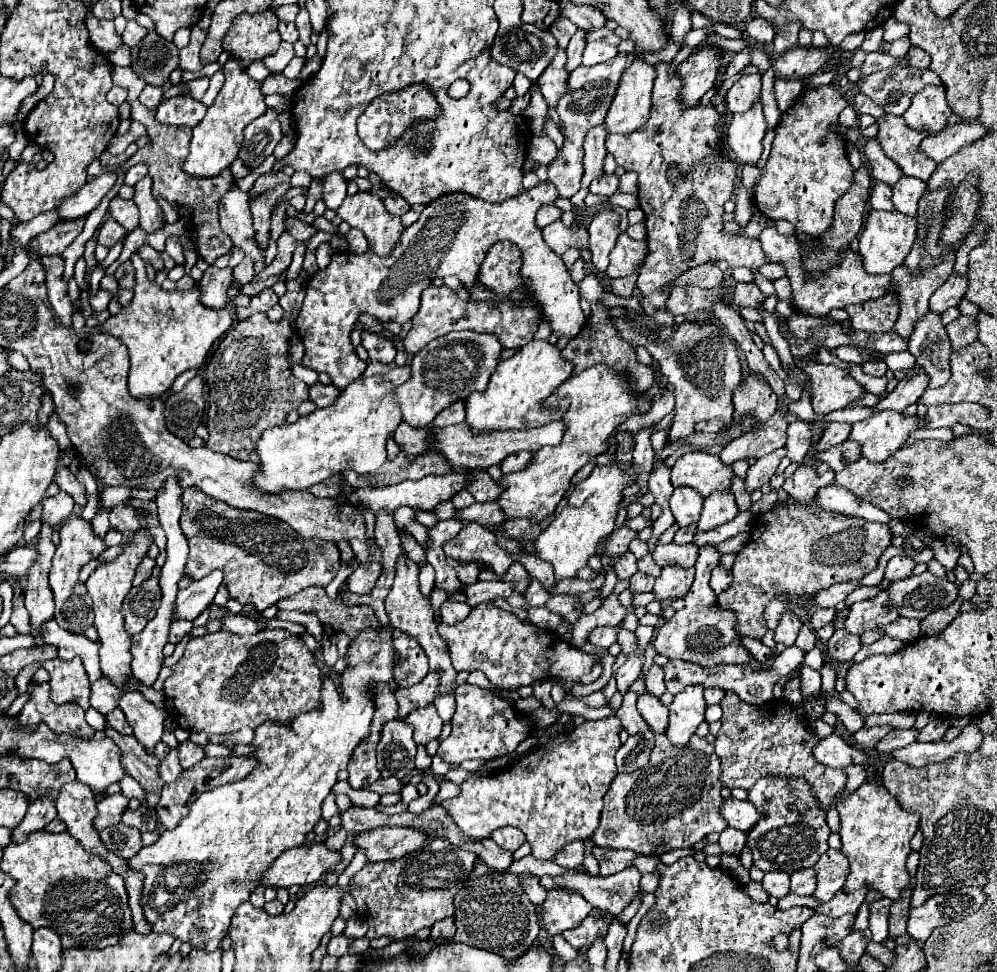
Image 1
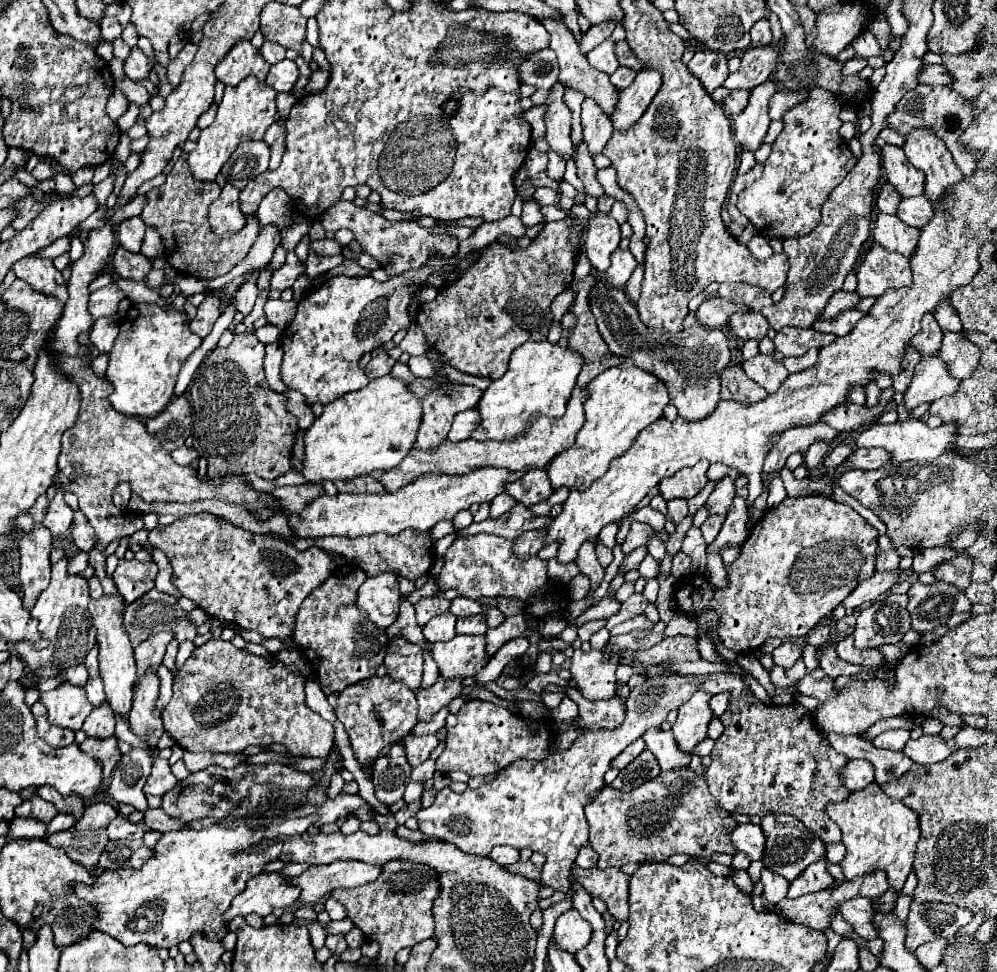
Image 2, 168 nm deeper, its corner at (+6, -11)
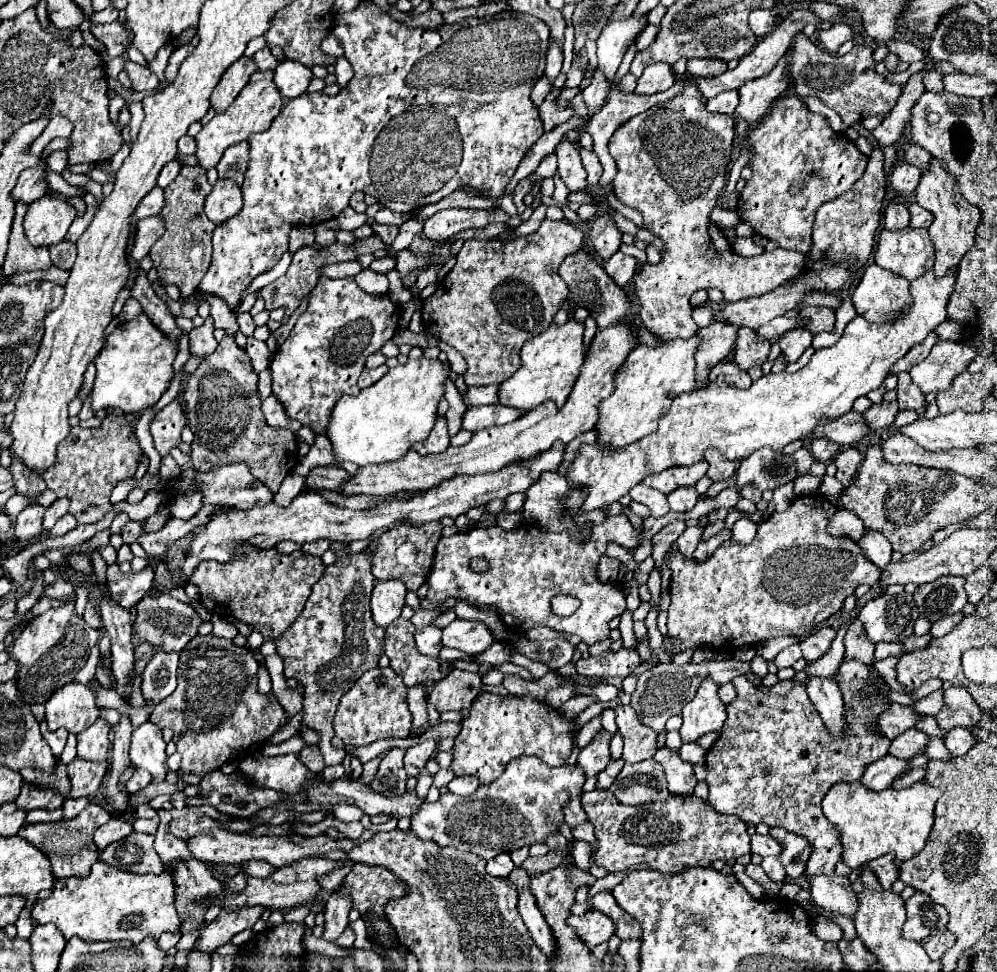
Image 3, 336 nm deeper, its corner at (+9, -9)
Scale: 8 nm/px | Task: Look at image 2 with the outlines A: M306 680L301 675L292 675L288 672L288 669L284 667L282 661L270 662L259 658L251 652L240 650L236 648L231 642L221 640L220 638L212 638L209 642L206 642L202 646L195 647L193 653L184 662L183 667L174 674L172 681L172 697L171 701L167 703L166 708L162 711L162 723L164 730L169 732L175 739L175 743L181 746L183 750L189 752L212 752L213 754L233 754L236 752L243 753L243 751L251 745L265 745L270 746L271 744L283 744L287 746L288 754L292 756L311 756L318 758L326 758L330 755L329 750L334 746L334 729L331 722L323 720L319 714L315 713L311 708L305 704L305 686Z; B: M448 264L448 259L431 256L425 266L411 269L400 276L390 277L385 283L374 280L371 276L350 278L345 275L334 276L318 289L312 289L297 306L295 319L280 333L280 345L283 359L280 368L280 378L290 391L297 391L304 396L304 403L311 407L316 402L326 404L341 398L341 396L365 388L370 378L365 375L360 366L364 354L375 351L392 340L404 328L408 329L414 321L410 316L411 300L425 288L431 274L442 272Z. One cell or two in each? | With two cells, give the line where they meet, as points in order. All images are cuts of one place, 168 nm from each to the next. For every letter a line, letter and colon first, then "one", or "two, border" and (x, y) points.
A: one
B: one

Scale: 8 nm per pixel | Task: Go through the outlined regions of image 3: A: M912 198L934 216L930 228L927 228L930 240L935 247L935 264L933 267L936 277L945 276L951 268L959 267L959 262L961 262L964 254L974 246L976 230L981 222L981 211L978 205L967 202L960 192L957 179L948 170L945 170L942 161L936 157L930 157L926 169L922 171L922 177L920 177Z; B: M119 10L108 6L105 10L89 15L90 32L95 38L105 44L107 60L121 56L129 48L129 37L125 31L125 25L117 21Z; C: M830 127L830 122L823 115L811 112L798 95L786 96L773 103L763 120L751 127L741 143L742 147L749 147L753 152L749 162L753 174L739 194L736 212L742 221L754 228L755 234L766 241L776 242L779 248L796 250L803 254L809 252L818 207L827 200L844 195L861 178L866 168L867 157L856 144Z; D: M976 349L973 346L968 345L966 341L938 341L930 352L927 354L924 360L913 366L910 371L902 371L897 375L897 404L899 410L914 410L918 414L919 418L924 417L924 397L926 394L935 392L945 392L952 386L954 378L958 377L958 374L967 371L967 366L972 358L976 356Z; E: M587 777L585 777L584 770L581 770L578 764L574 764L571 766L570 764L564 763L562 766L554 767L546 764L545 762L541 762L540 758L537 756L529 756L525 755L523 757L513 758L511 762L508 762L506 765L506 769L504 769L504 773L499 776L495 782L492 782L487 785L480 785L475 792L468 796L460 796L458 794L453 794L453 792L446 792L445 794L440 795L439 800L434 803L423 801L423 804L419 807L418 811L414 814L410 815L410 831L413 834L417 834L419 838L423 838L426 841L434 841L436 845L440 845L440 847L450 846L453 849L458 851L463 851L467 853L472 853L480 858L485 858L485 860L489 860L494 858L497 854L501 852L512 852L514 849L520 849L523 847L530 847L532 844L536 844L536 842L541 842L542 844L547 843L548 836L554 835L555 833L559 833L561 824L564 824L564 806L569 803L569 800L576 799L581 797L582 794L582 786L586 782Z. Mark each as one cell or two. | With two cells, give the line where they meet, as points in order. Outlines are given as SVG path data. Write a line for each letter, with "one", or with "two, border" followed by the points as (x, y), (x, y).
A: one
B: two, border (92, 15), (92, 21), (97, 24), (116, 21)
C: one
D: two, border (909, 371), (910, 378), (924, 395)
E: one

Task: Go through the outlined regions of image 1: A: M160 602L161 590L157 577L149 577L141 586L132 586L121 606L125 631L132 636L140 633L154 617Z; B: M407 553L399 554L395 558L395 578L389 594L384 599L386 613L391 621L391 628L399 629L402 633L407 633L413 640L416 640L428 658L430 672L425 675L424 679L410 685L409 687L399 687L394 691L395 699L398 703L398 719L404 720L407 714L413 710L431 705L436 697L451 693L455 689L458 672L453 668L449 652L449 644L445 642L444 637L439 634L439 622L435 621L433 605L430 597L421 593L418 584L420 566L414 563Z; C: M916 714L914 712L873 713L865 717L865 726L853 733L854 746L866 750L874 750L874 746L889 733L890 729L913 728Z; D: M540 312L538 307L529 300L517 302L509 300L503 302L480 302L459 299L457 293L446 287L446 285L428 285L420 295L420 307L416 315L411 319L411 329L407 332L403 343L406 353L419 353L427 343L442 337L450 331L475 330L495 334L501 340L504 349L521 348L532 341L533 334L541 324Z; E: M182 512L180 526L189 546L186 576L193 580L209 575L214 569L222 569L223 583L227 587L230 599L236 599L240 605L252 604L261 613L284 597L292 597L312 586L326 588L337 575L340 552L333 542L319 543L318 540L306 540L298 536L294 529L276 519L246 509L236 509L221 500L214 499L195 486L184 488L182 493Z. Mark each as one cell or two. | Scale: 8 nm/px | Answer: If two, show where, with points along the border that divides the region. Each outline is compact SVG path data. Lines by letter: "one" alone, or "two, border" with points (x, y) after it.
A: one
B: two, border (430, 672), (435, 672), (439, 676), (439, 683), (435, 689), (436, 696)
C: two, border (865, 726), (889, 725), (892, 728)
D: one
E: one

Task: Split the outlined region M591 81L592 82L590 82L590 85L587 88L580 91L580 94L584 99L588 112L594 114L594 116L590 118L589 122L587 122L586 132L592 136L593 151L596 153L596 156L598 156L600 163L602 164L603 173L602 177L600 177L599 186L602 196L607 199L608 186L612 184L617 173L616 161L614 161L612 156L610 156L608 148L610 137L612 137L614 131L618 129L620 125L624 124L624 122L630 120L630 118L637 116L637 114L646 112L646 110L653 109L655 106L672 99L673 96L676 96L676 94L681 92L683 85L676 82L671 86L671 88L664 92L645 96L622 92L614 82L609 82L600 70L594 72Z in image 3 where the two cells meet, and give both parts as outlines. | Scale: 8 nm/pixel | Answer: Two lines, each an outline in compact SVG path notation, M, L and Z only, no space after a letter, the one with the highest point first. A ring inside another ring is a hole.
M596 70L591 81L587 88L580 91L580 94L584 99L588 112L594 114L599 112L600 107L605 104L609 80L606 79L602 71Z
M609 82L605 104L600 107L599 112L594 113L594 116L592 116L589 122L587 122L586 127L586 132L592 136L593 151L596 153L596 156L598 156L600 163L602 164L603 173L602 177L600 177L599 186L600 192L602 192L602 196L604 196L605 199L608 198L608 186L612 184L617 173L616 161L614 161L612 156L610 156L608 148L610 137L612 137L614 131L618 129L620 125L624 124L624 122L630 120L630 118L637 116L637 114L646 112L646 110L653 109L655 106L672 99L673 96L676 96L676 94L681 92L682 88L683 85L676 82L671 86L671 88L664 92L645 96L634 93L624 93L622 90L618 89L618 86L616 86L614 82Z

